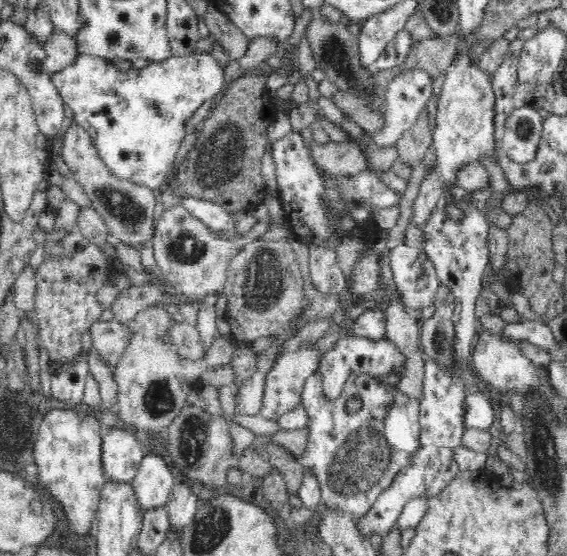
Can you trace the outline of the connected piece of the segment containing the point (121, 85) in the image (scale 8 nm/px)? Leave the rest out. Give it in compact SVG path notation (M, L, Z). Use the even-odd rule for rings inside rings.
M78 53L76 59L72 63L68 64L68 67L64 67L62 71L56 71L50 75L52 82L55 83L59 95L65 102L65 105L74 112L73 122L79 124L88 135L92 136L92 140L96 145L96 150L99 151L100 158L104 160L104 164L108 165L108 168L112 169L112 172L116 173L116 176L120 179L132 180L132 182L138 184L140 187L149 187L152 190L161 187L164 188L169 180L170 175L176 167L176 153L180 149L182 141L185 139L185 123L190 120L192 115L207 101L215 100L220 95L222 86L224 83L224 70L218 64L218 61L212 57L211 54L188 54L184 58L170 57L164 62L158 62L155 64L150 63L148 66L135 70L130 68L129 71L123 71L117 68L113 61L108 61L104 58Z

